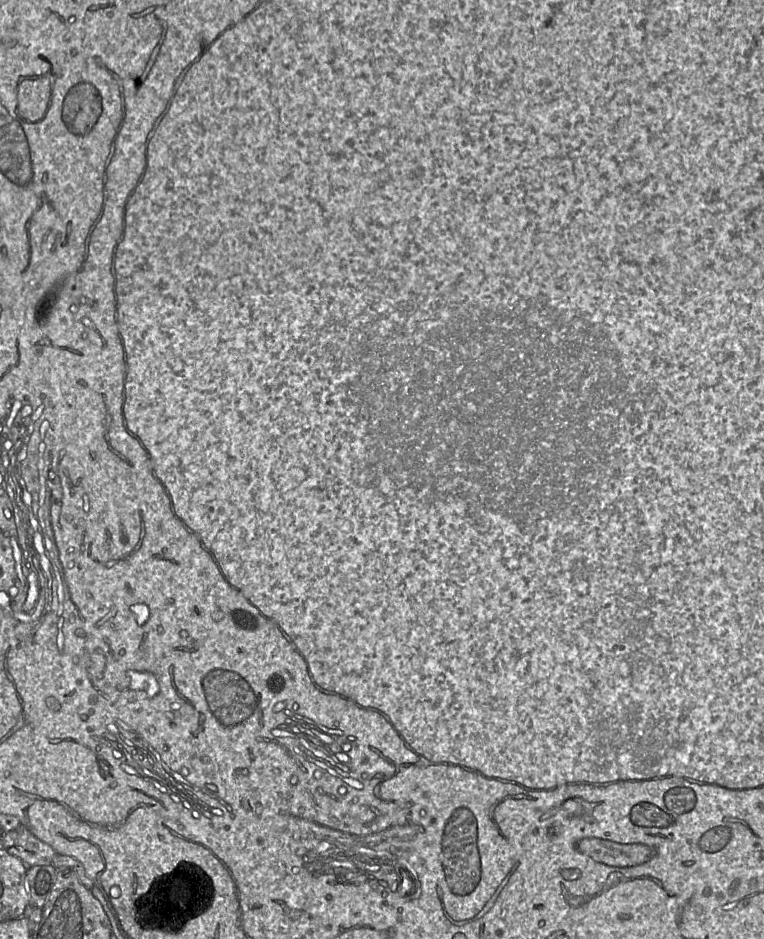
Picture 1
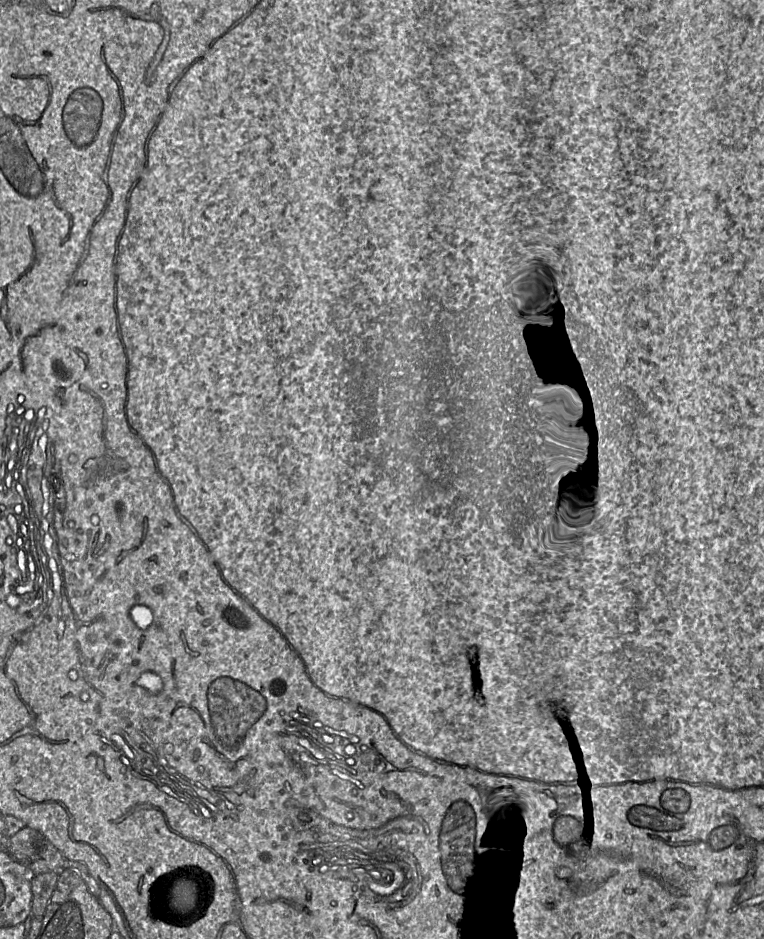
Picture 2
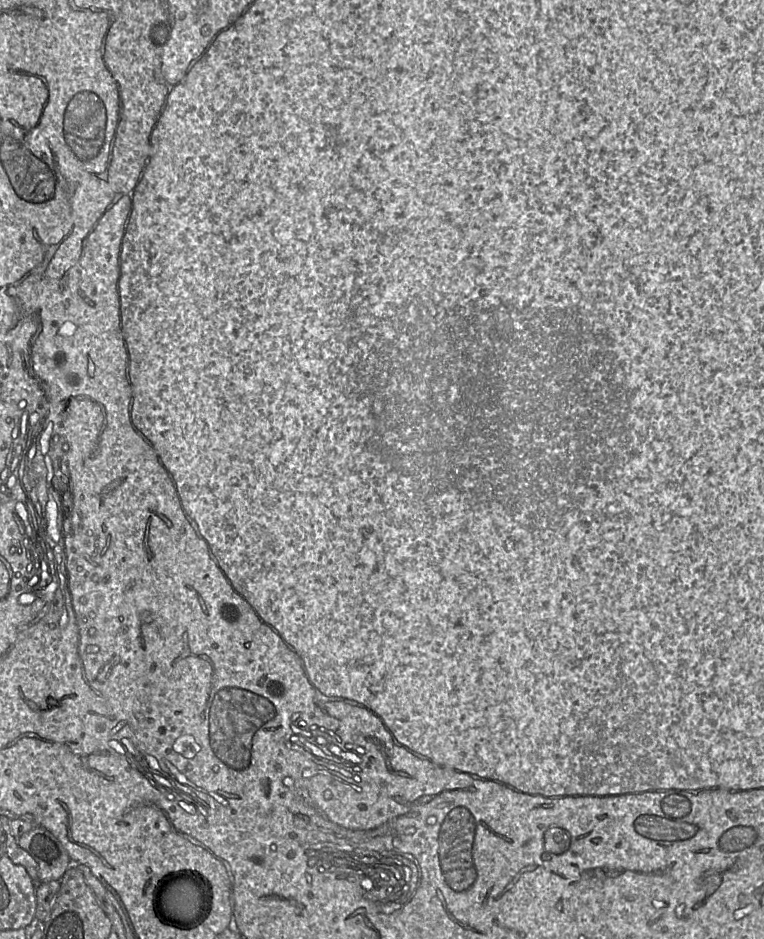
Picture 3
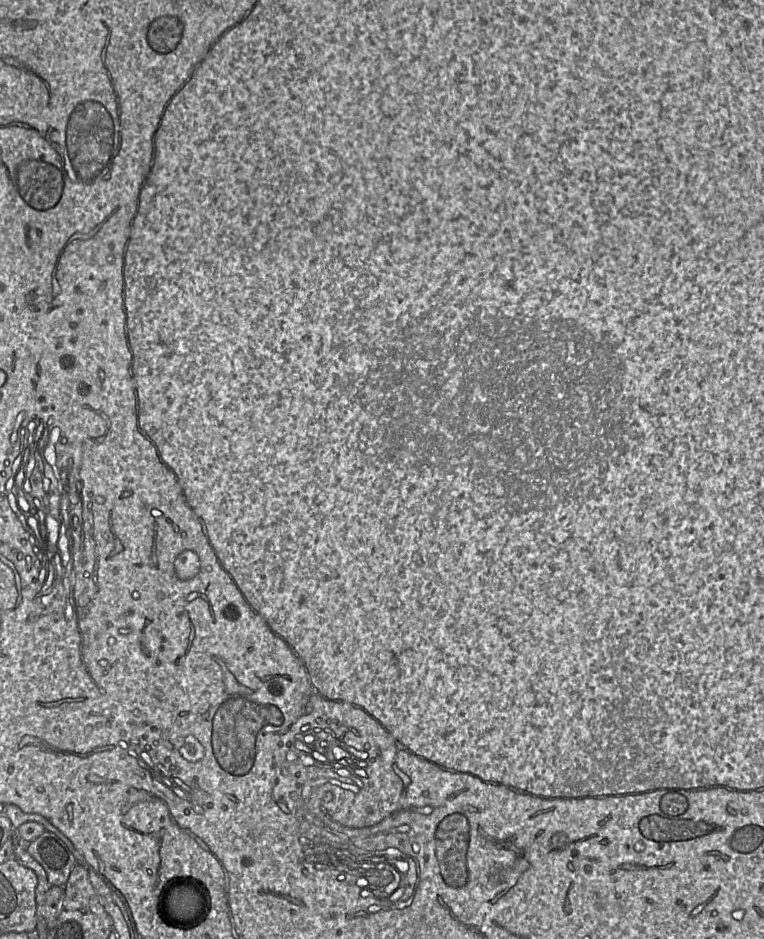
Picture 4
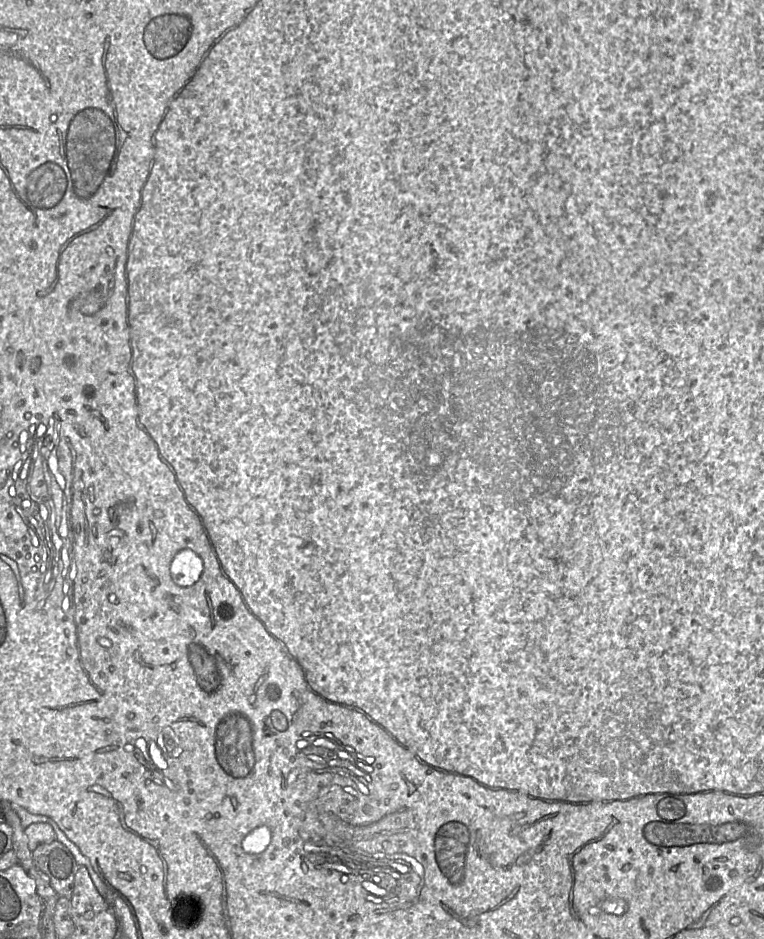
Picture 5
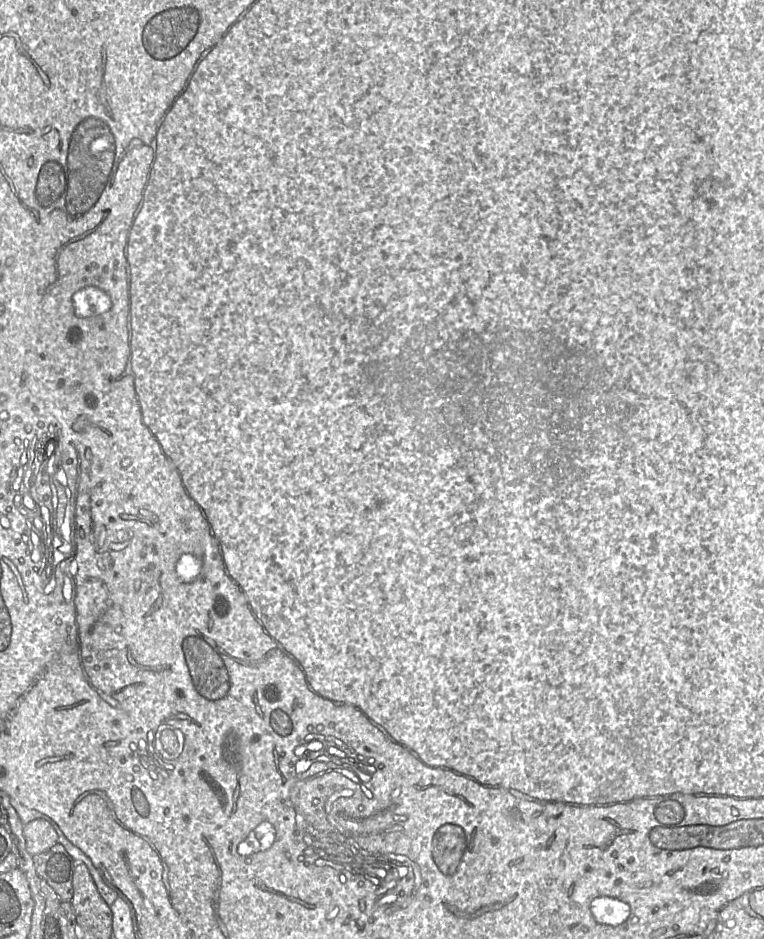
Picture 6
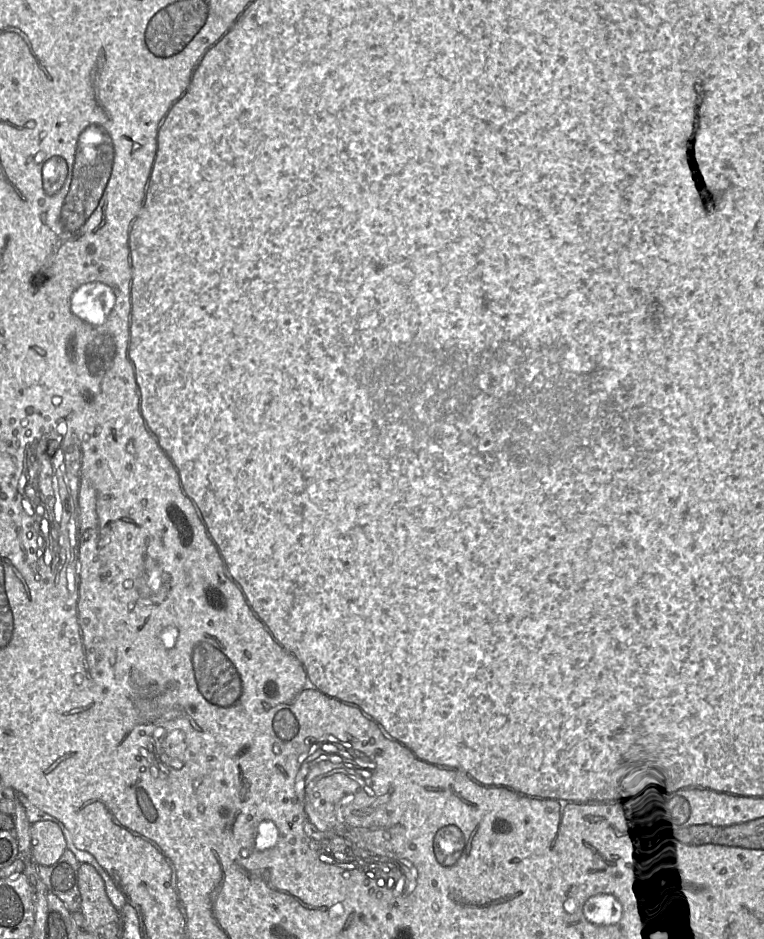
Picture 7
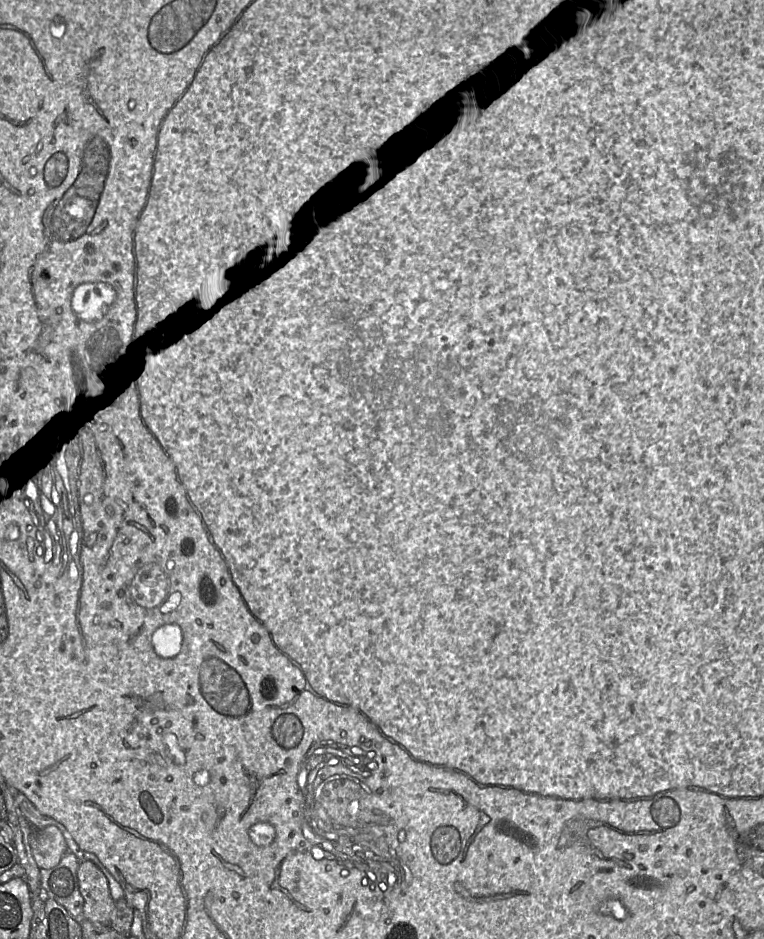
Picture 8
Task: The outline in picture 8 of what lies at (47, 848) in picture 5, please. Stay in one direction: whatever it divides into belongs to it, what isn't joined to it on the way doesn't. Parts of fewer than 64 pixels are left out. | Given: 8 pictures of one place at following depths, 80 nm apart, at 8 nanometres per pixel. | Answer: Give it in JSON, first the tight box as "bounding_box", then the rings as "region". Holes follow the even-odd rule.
{"bounding_box":[40,851,84,921],"region":[[[67,851],[57,866],[51,869],[40,869],[41,888],[44,893],[45,901],[48,898],[55,900],[77,921],[84,919],[84,899],[79,890],[77,876],[79,863],[78,858],[72,852]]]}

